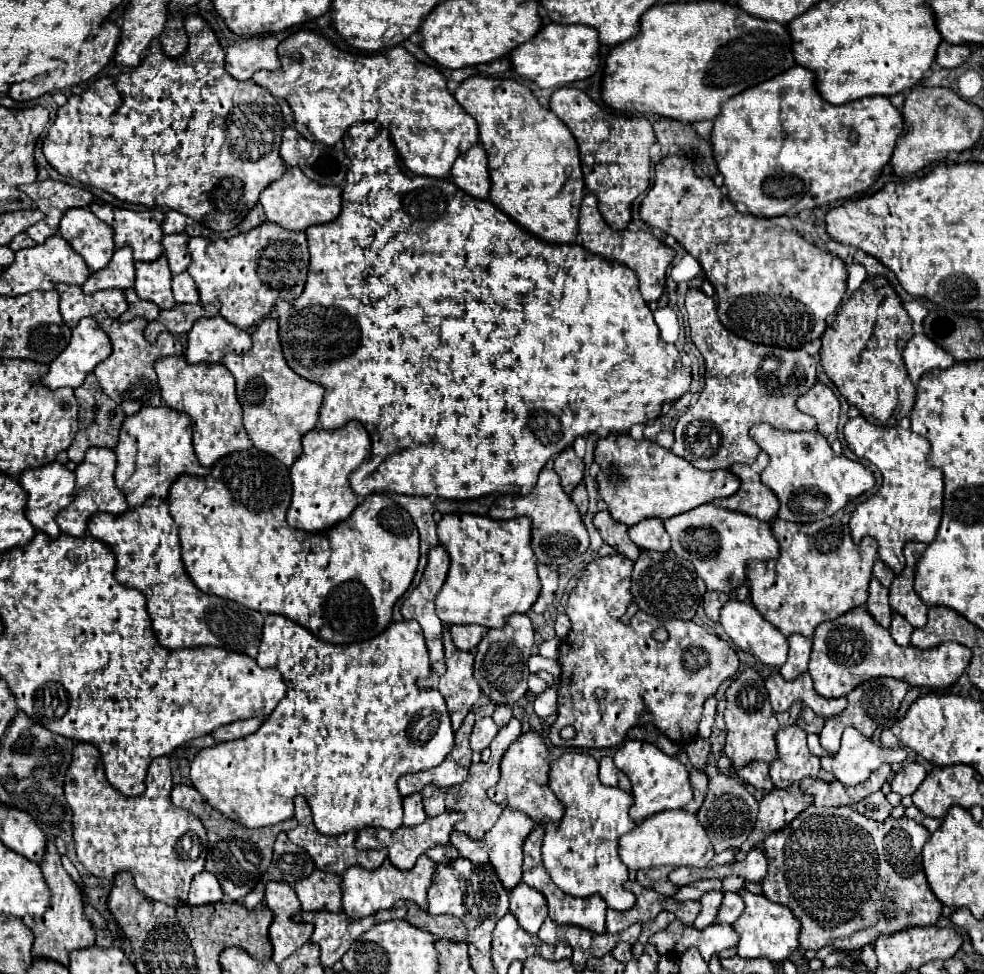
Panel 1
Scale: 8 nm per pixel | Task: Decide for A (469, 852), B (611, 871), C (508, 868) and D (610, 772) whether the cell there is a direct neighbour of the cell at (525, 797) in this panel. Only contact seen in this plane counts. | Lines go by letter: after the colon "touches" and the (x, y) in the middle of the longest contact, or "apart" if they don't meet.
A: apart
B: touches (555, 796)
C: touches (522, 814)
D: apart

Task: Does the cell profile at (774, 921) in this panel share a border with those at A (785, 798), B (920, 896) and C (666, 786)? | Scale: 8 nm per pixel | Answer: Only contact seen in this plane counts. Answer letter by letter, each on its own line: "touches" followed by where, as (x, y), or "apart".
A: apart
B: touches (791, 913)
C: apart

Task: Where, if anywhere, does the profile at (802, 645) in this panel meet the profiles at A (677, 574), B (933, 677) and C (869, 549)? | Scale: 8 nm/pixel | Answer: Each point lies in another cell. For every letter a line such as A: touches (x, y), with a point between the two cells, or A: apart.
A: apart
B: touches (810, 653)
C: touches (799, 634)

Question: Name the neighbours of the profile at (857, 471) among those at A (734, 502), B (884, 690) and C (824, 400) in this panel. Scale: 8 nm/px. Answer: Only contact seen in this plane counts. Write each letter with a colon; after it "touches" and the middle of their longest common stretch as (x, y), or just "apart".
A: touches (766, 485)
B: apart
C: touches (828, 442)

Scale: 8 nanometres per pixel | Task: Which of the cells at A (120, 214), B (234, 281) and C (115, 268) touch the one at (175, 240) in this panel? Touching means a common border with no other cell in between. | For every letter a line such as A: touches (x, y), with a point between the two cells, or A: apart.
A: touches (162, 245)
B: touches (189, 253)
C: apart

